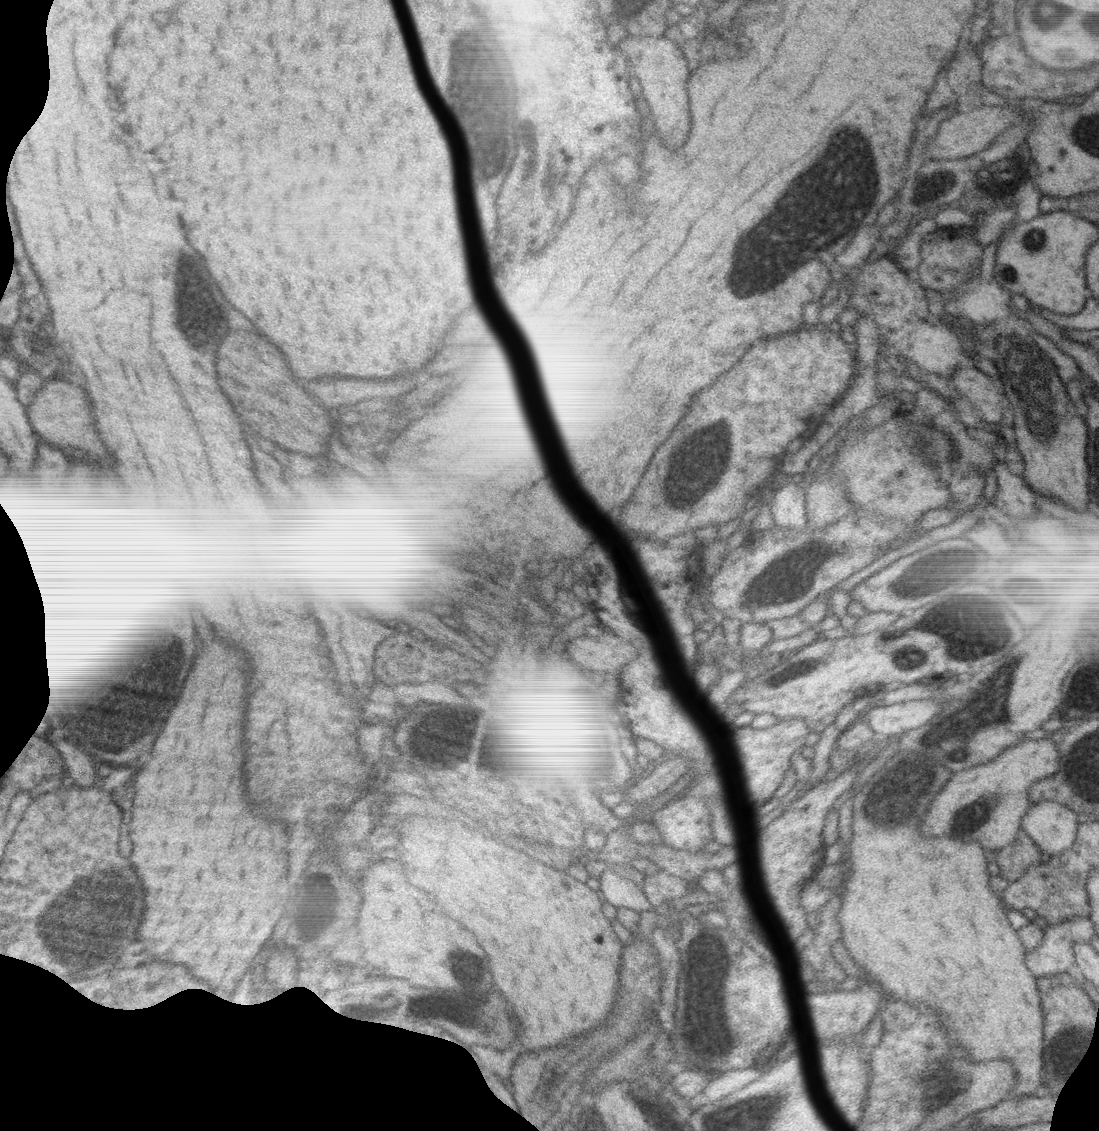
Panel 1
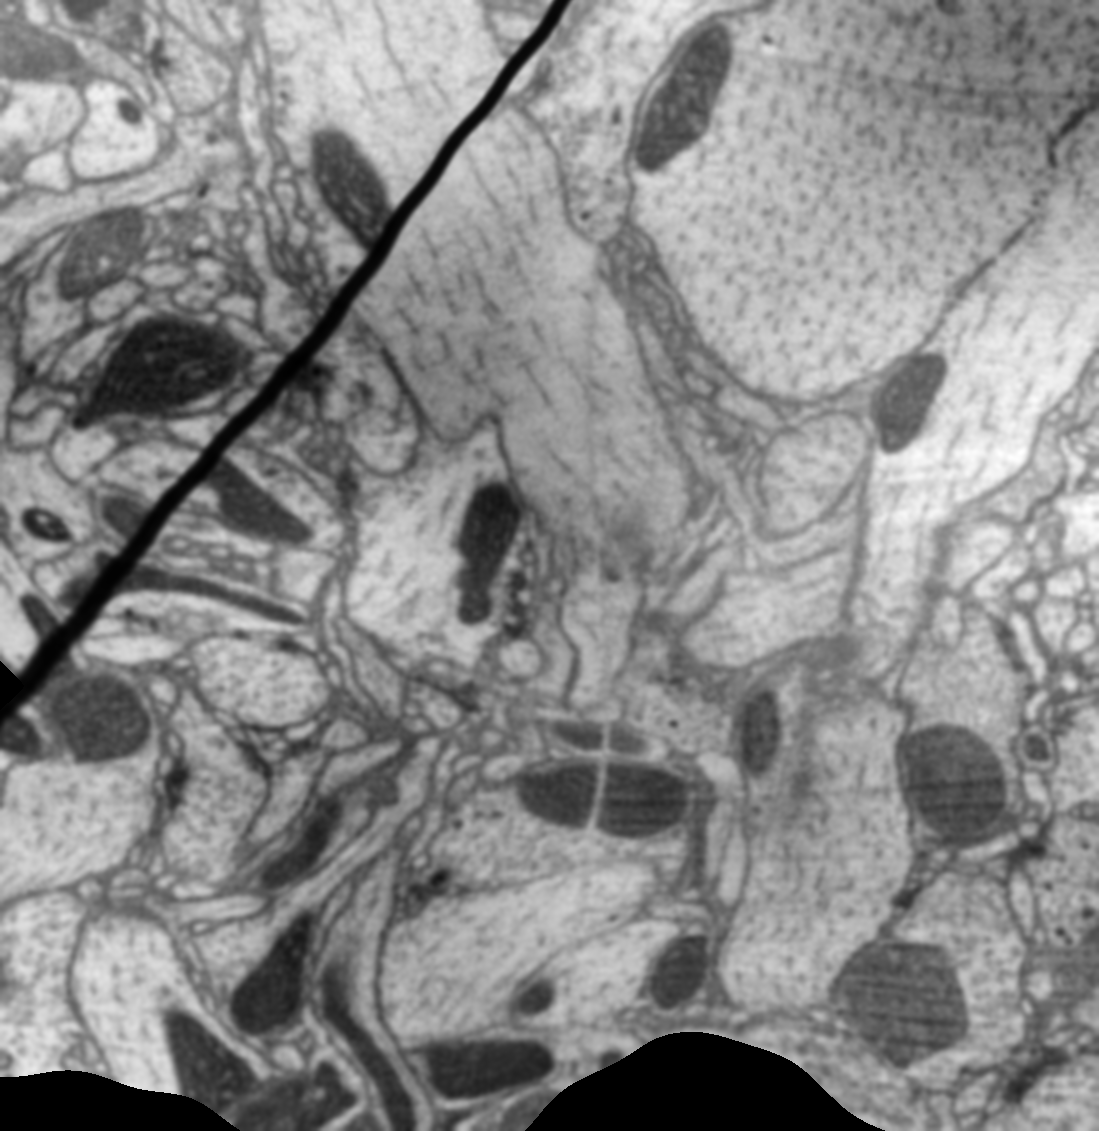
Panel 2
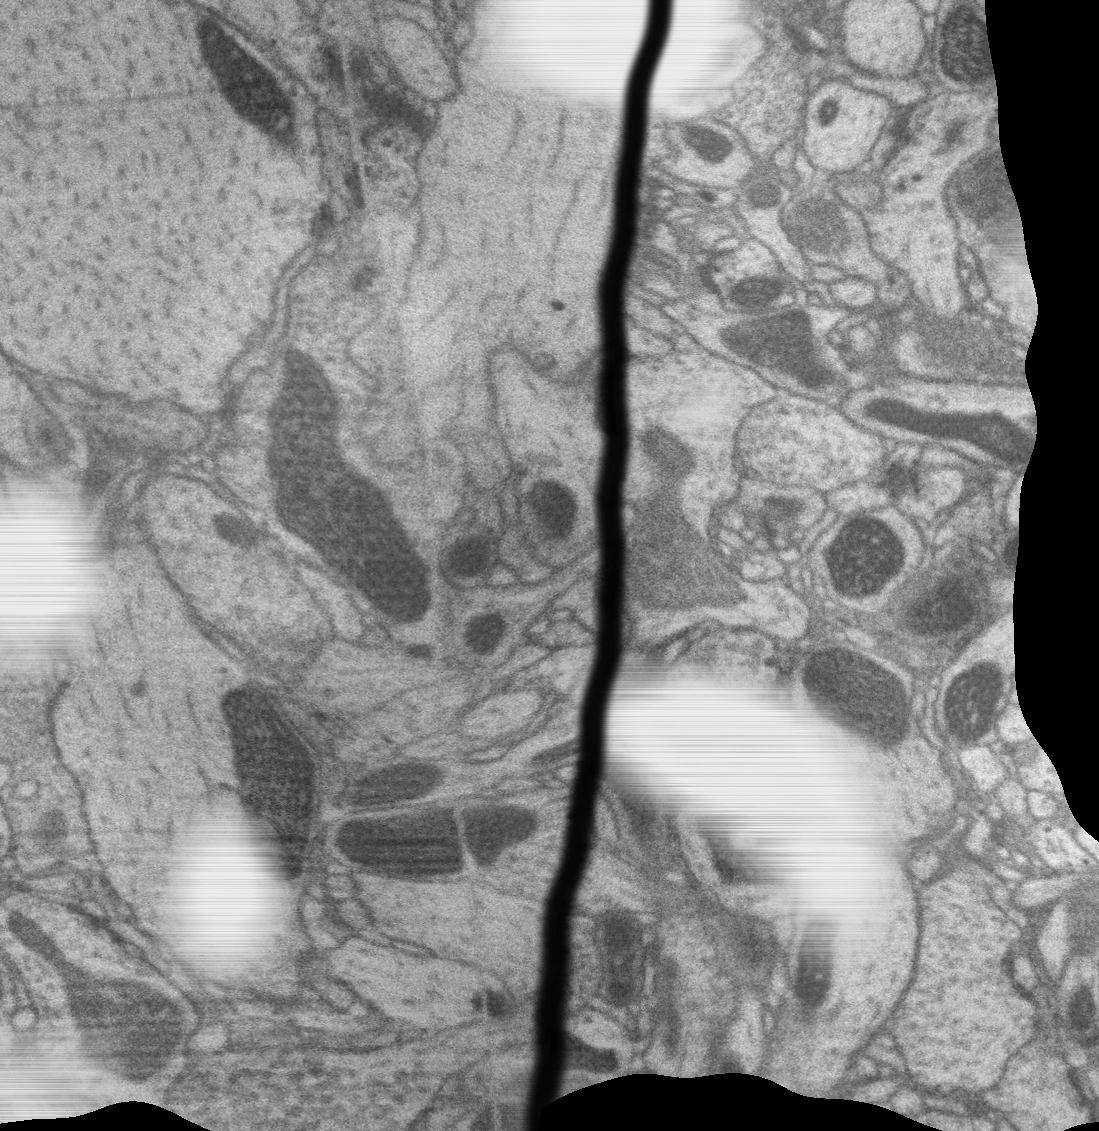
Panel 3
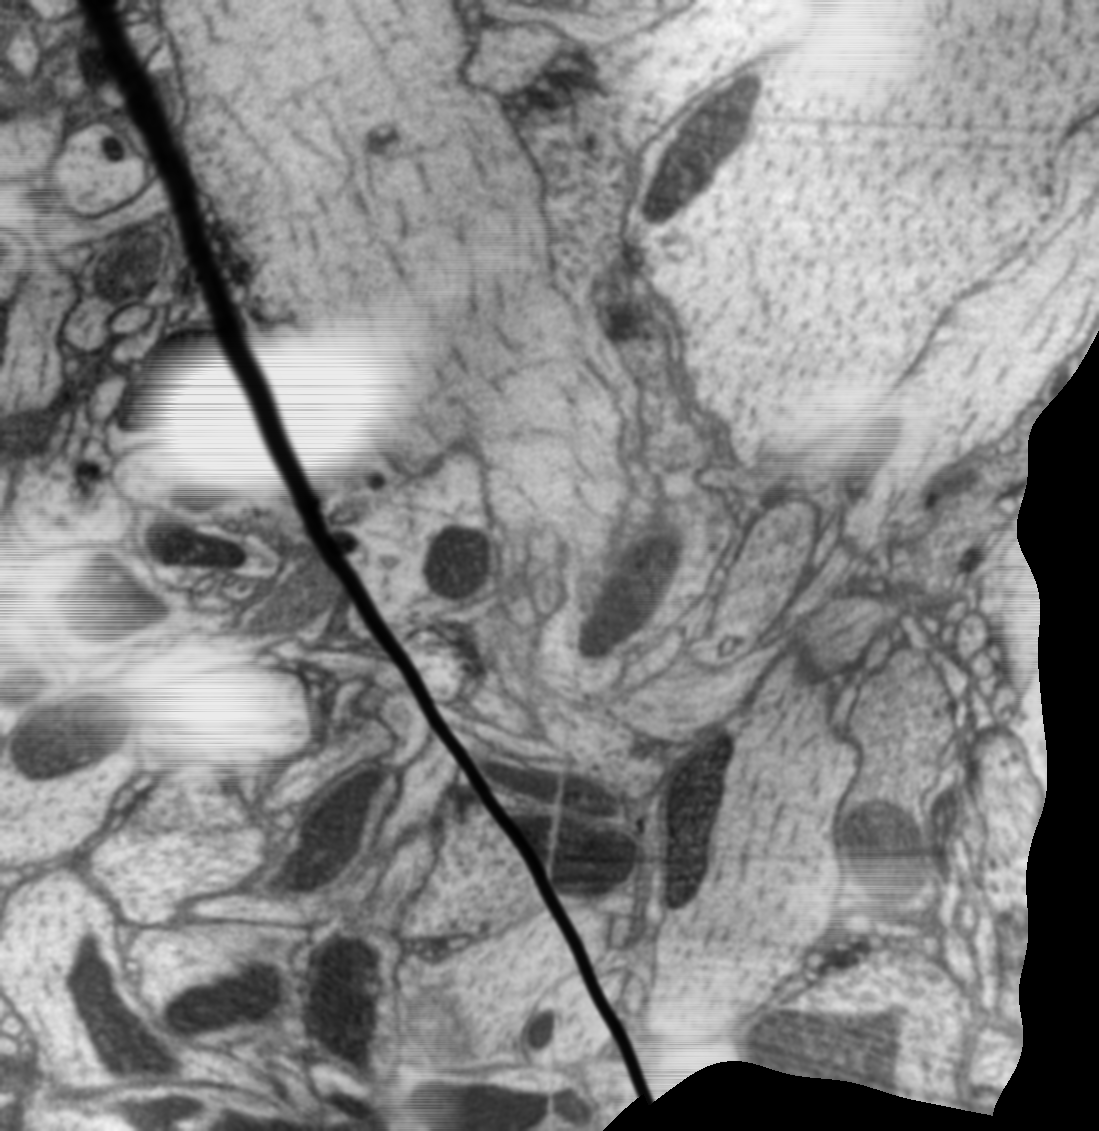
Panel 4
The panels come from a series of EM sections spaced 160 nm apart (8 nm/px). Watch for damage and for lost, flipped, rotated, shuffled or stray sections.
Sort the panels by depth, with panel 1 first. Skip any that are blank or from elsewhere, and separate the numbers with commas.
1, 2, 4, 3

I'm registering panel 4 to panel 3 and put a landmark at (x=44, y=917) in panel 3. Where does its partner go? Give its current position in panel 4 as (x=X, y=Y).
(x=903, y=964)

